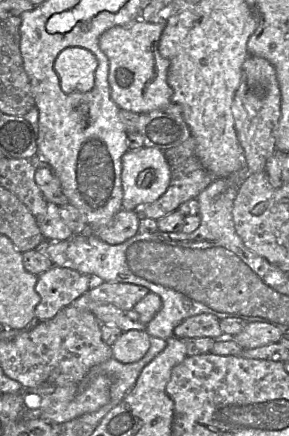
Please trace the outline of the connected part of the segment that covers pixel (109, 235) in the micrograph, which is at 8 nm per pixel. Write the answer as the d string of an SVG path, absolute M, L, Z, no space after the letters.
M122 209L108 224L99 228L88 228L86 233L92 233L111 245L121 244L138 233L141 217L139 210Z

